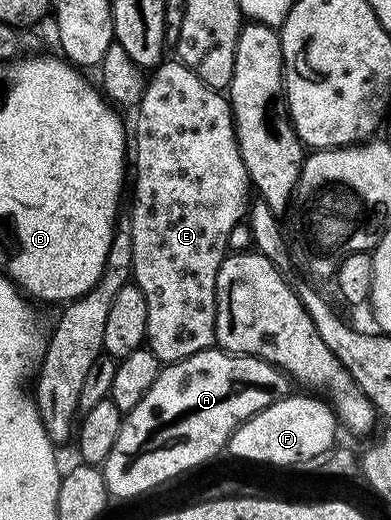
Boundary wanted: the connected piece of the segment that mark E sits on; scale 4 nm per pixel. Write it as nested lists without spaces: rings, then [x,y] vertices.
[[[162,62],[149,73],[145,81],[142,100],[136,107],[138,117],[132,124],[132,188],[134,184],[134,209],[130,212],[130,237],[132,238],[132,273],[133,283],[137,284],[147,300],[147,332],[145,347],[163,365],[175,364],[177,360],[188,358],[192,354],[200,354],[205,348],[215,347],[216,341],[216,274],[222,261],[228,255],[227,244],[232,228],[244,220],[248,205],[252,200],[250,175],[246,173],[244,162],[240,158],[240,146],[234,129],[234,115],[230,109],[230,101],[219,89],[209,88],[188,66],[180,62]]]

